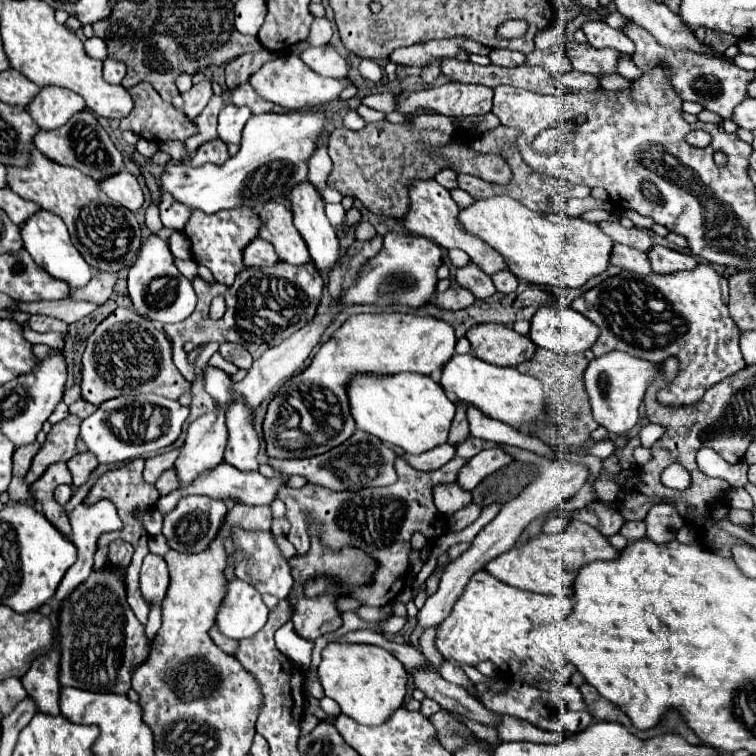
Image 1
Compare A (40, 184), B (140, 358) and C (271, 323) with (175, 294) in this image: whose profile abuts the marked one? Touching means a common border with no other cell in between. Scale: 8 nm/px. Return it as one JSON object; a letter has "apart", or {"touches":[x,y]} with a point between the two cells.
{"A":{"touches":[136,257]},"B":{"touches":[146,317]},"C":{"touches":[191,312]}}

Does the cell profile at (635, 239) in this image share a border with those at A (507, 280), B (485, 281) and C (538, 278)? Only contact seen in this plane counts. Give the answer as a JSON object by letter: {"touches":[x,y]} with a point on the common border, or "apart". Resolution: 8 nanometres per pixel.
{"A":"apart","B":"apart","C":{"touches":[606,233]}}

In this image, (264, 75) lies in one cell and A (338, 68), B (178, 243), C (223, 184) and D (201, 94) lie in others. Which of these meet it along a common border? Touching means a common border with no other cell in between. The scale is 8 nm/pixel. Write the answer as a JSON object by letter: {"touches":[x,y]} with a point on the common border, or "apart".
{"A":{"touches":[317,72]},"B":"apart","C":{"touches":[302,109]},"D":"apart"}

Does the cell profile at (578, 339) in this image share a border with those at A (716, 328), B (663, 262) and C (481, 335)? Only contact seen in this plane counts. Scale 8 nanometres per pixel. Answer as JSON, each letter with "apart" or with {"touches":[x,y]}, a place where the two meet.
{"A":{"touches":[591,321]},"B":"apart","C":{"touches":[532,341]}}

